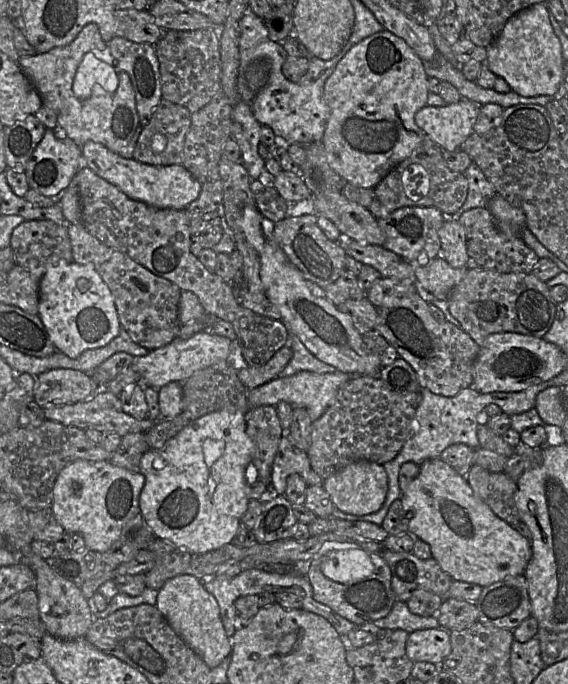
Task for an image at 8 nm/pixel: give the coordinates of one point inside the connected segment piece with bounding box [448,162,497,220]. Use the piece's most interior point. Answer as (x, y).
(480, 190)

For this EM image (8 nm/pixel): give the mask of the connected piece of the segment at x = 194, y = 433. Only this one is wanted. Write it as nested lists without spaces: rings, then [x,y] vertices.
[[[223,409],[201,416],[186,425],[178,434],[168,440],[162,448],[148,449],[141,458],[138,470],[145,477],[145,483],[139,495],[139,508],[140,513],[154,536],[192,553],[205,553],[231,543],[238,531],[239,525],[242,522],[242,516],[245,514],[250,501],[246,493],[246,474],[247,468],[253,467],[253,459],[254,442],[246,432],[246,412],[240,410]]]

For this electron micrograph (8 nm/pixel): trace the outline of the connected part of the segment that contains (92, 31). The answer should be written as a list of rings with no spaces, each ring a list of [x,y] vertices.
[[[95,23],[85,25],[70,44],[53,48],[47,53],[21,57],[18,65],[39,92],[43,106],[56,113],[57,124],[66,132],[68,138],[79,146],[93,141],[120,153],[121,149],[128,145],[140,123],[135,90],[129,74],[120,70],[119,85],[115,92],[109,93],[101,85],[95,84],[89,98],[76,97],[73,92],[74,77],[84,55],[88,52],[116,68],[117,62]]]

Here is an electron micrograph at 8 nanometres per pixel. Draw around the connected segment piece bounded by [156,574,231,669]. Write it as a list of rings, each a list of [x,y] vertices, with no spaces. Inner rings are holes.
[[[186,574],[169,579],[158,592],[156,607],[177,635],[209,668],[217,667],[231,654],[230,639],[221,621],[219,605],[205,589],[202,580]]]

